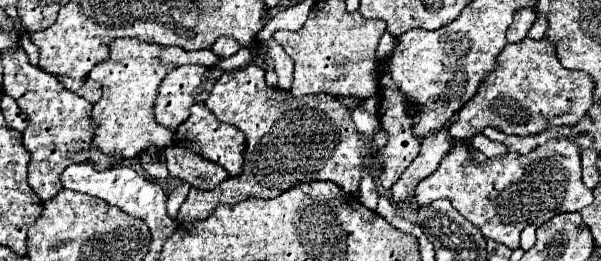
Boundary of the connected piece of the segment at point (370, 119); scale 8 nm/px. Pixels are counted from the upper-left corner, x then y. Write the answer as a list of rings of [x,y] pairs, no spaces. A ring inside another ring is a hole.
[[[361,102],[353,108],[351,116],[353,116],[353,122],[357,124],[357,128],[359,128],[361,136],[363,136],[363,138],[371,138],[371,136],[373,136],[373,132],[375,132],[375,128],[377,128],[377,124],[379,124],[379,118],[377,118],[375,114],[365,112]]]

